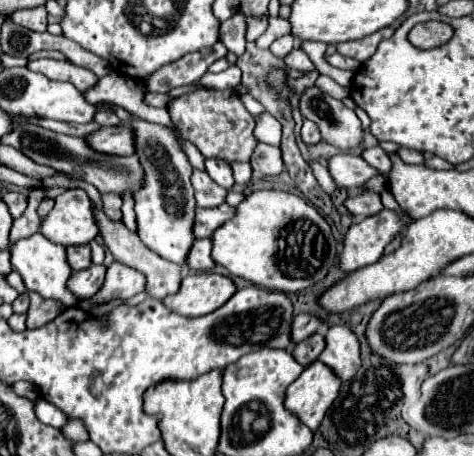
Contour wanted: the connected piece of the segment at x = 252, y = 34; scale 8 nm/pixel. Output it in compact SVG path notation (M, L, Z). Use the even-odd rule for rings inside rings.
M263 16L261 20L255 18L247 18L247 42L255 42L267 28L267 16Z

